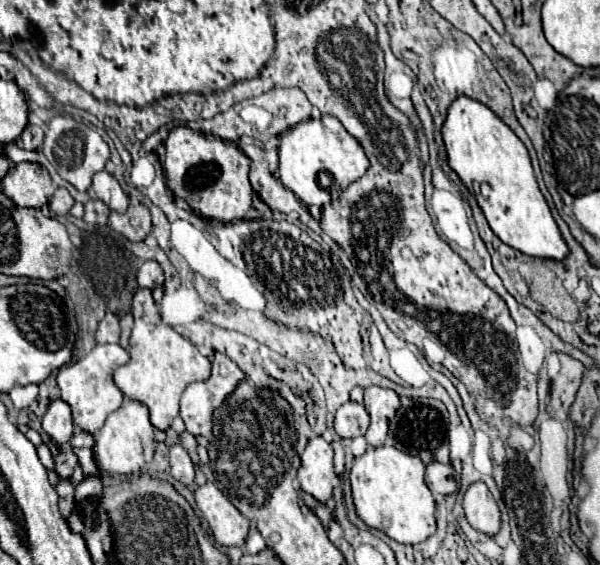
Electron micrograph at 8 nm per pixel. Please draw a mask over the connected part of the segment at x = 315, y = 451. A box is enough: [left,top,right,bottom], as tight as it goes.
[297,438,333,504]

